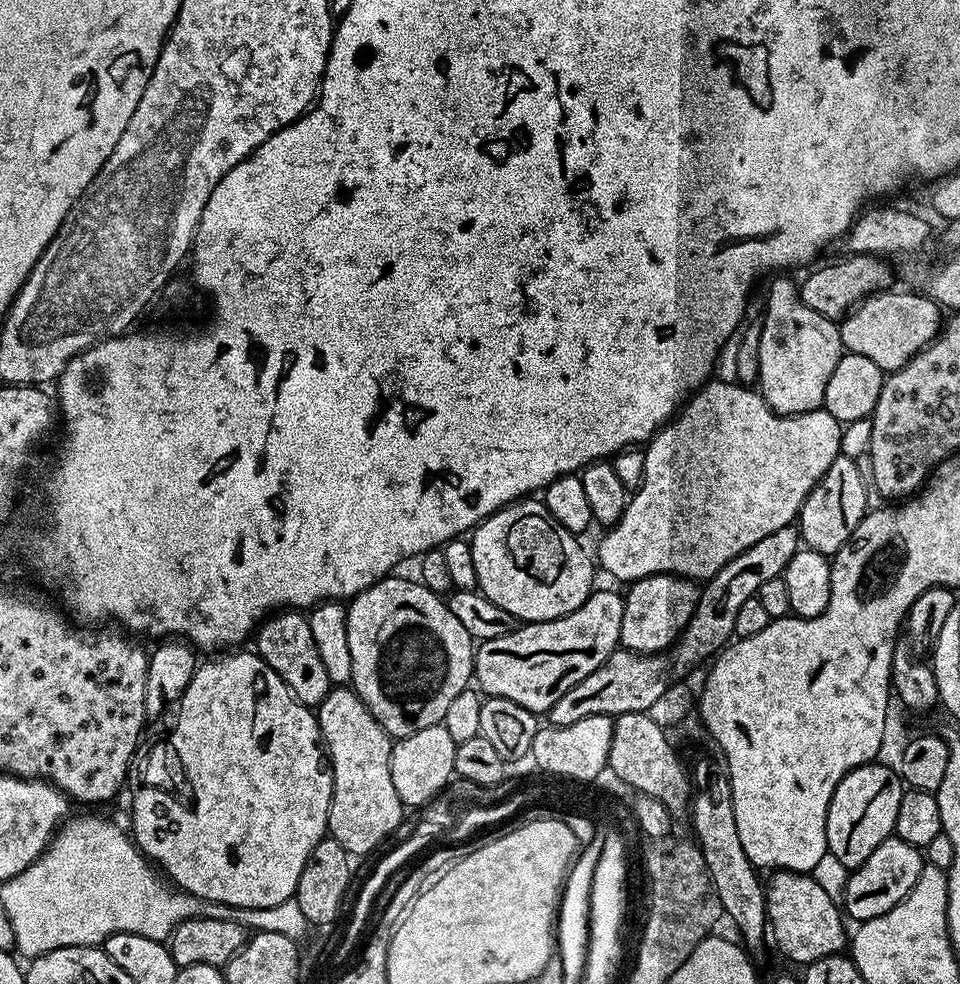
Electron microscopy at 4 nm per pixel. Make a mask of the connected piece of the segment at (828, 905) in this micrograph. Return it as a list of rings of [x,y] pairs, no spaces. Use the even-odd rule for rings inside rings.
[[[776,870],[769,876],[772,877],[767,877],[766,895],[770,936],[773,941],[776,939],[781,954],[789,956],[799,966],[807,966],[818,958],[843,953],[846,932],[844,936],[845,917],[841,905],[832,900],[810,874]]]

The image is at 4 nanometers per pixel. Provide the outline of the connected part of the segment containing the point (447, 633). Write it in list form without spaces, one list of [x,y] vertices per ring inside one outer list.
[[[389,574],[383,580],[379,580],[377,584],[371,584],[366,590],[351,597],[350,603],[347,605],[348,617],[346,618],[350,658],[354,658],[351,687],[362,698],[362,702],[368,707],[370,714],[374,714],[374,718],[382,726],[382,730],[386,730],[393,738],[418,734],[418,730],[426,730],[426,726],[441,723],[446,709],[454,702],[454,698],[458,698],[458,694],[462,694],[462,690],[469,687],[474,680],[474,641],[466,630],[466,626],[462,626],[462,622],[458,622],[458,618],[454,618],[454,614],[450,614],[447,603],[441,597],[434,595],[419,579],[407,580],[404,576],[396,575],[400,574]]]

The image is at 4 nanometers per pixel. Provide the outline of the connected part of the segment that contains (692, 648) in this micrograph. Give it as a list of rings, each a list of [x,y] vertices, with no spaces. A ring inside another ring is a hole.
[[[789,526],[774,530],[774,534],[766,534],[766,538],[754,542],[750,550],[742,550],[738,558],[731,559],[700,588],[694,614],[675,644],[662,652],[647,654],[627,650],[612,652],[610,658],[606,658],[606,662],[594,670],[594,674],[586,674],[578,686],[570,686],[570,690],[566,690],[566,694],[554,702],[554,706],[546,713],[547,723],[552,726],[570,726],[570,722],[582,722],[582,718],[587,716],[615,718],[631,712],[647,713],[670,686],[685,683],[689,679],[687,676],[699,664],[707,665],[733,639],[738,606],[742,606],[746,598],[755,596],[765,582],[770,582],[770,578],[783,576],[786,562],[794,558],[800,547],[802,541],[799,531]]]

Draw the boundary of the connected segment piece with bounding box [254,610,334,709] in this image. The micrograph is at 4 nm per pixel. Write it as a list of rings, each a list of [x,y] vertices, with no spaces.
[[[280,610],[269,615],[257,627],[254,633],[254,651],[286,682],[286,686],[294,694],[298,702],[307,708],[315,709],[328,697],[334,685],[330,674],[326,674],[326,665],[318,654],[318,646],[314,646],[314,637],[310,634],[310,622],[307,615],[300,610]]]

